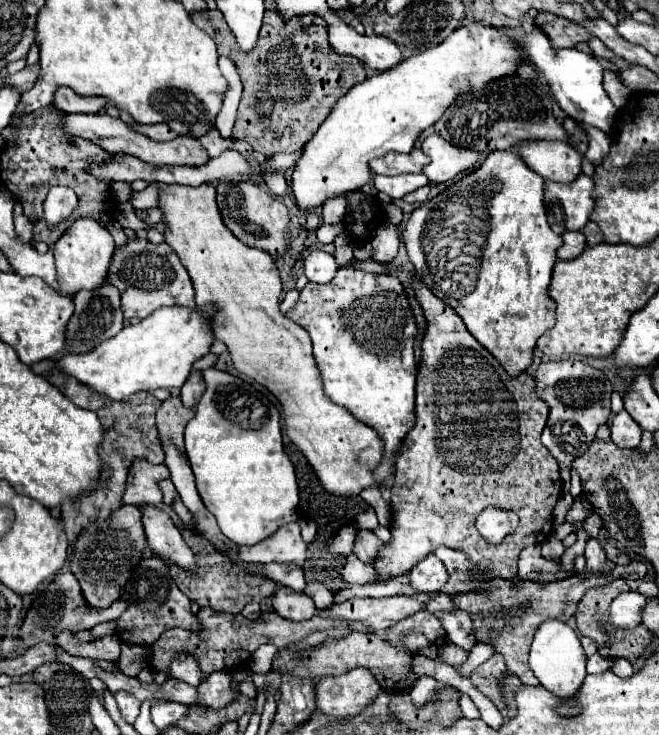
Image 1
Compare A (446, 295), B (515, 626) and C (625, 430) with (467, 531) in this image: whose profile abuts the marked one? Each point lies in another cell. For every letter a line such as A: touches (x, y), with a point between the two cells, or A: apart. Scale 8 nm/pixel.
A: touches (469, 330)
B: touches (500, 577)
C: apart

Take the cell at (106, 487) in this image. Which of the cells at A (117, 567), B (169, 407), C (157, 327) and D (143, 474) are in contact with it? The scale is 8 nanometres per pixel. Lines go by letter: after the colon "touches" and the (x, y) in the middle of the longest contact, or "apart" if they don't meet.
A: touches (95, 522)
B: touches (157, 426)
C: touches (95, 390)
D: touches (128, 471)

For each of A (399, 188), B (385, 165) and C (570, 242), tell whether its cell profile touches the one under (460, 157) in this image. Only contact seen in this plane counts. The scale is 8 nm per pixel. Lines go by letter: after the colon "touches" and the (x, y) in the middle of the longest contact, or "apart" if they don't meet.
A: touches (426, 176)
B: touches (428, 156)
C: apart

